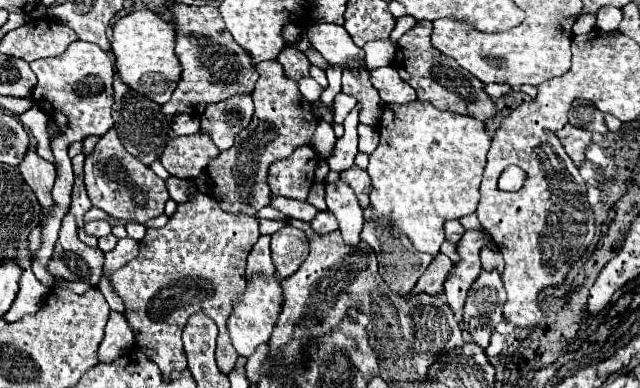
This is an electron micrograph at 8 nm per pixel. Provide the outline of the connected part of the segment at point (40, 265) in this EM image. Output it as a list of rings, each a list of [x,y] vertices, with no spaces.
[[[76,40],[66,48],[66,52],[62,56],[34,60],[34,62],[30,62],[30,68],[38,76],[38,84],[32,90],[32,98],[42,110],[46,110],[52,116],[52,122],[56,122],[62,132],[62,136],[58,136],[50,144],[52,152],[58,160],[58,178],[56,178],[56,184],[51,193],[56,210],[42,220],[42,244],[32,258],[32,270],[34,270],[36,278],[44,286],[52,288],[56,278],[48,272],[48,262],[54,252],[54,244],[58,240],[60,222],[70,210],[70,194],[72,194],[74,185],[74,173],[70,158],[68,158],[68,142],[84,140],[86,136],[92,135],[102,137],[112,128],[114,120],[110,116],[110,108],[112,108],[112,94],[114,94],[112,92],[114,62],[112,62],[112,56],[108,52],[104,52],[100,46]]]

